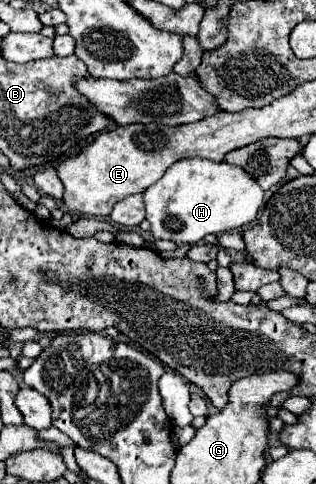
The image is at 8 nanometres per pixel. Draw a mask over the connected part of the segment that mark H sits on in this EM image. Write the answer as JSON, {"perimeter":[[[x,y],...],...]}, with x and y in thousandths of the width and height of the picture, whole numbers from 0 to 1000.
{"perimeter":[[[595,326],[551,335],[519,364],[456,397],[462,455],[487,492],[570,504],[620,504],[658,483],[709,483],[785,467],[829,430],[835,393],[759,343]]]}

